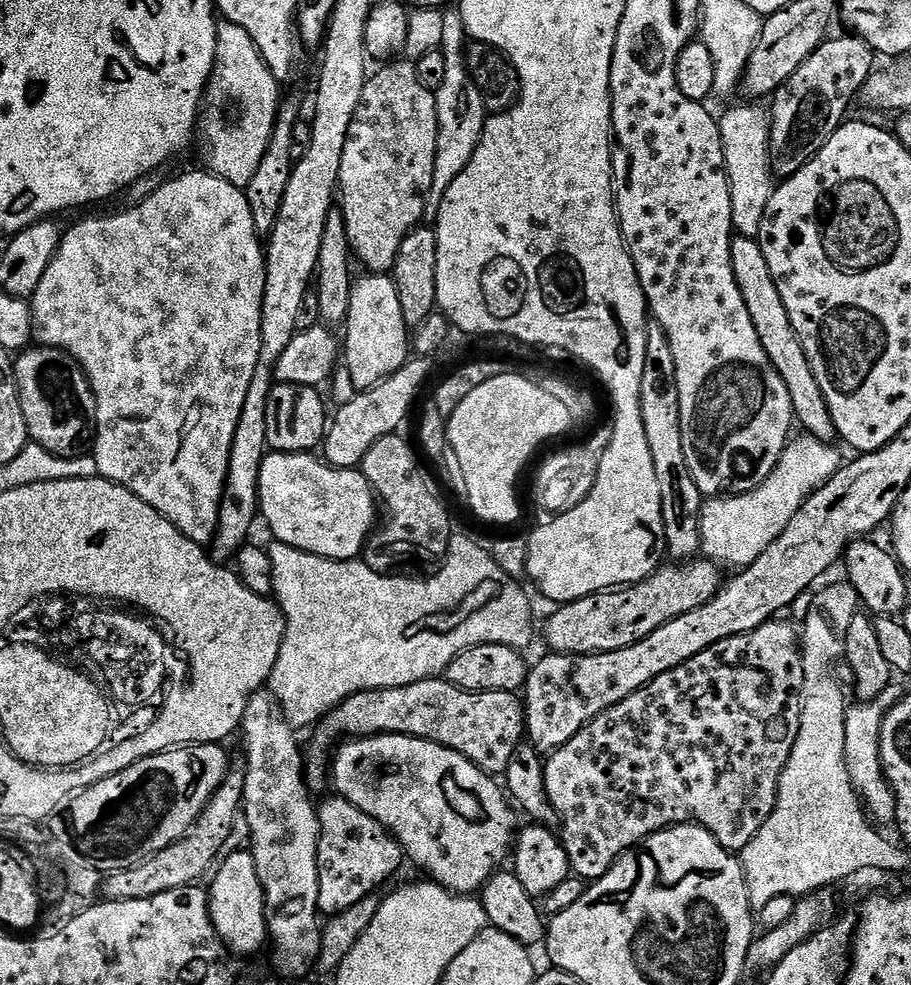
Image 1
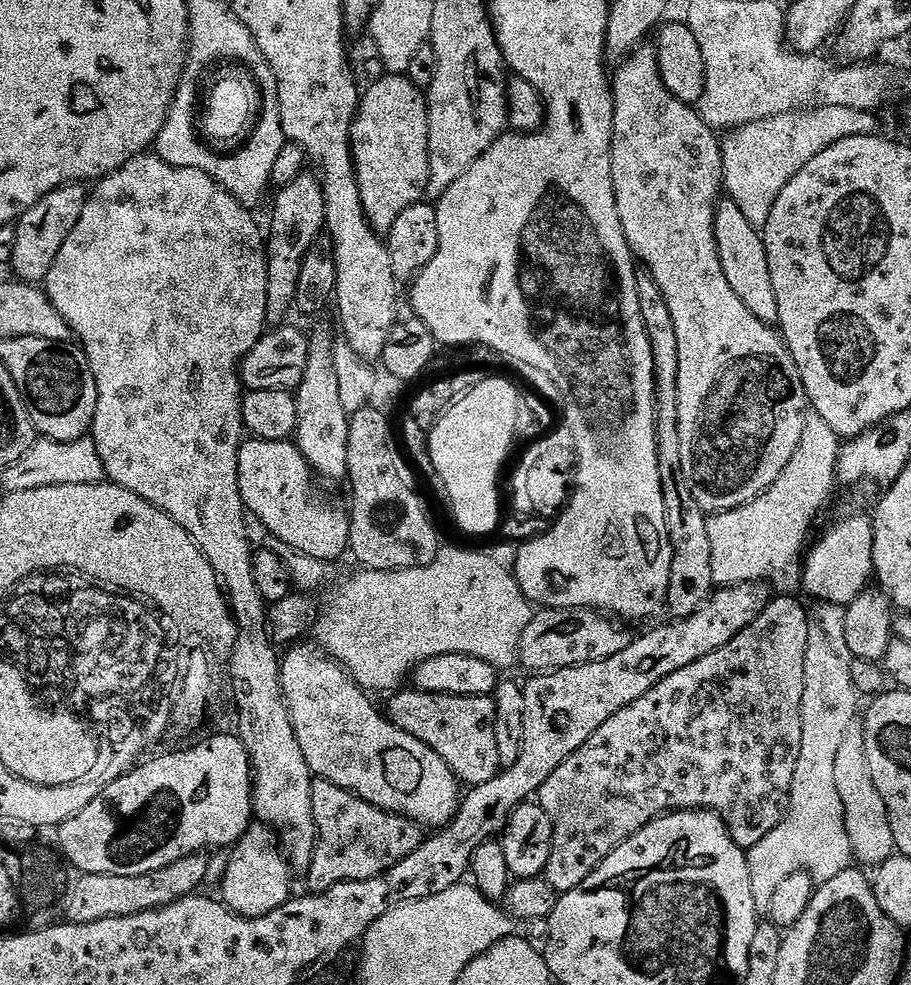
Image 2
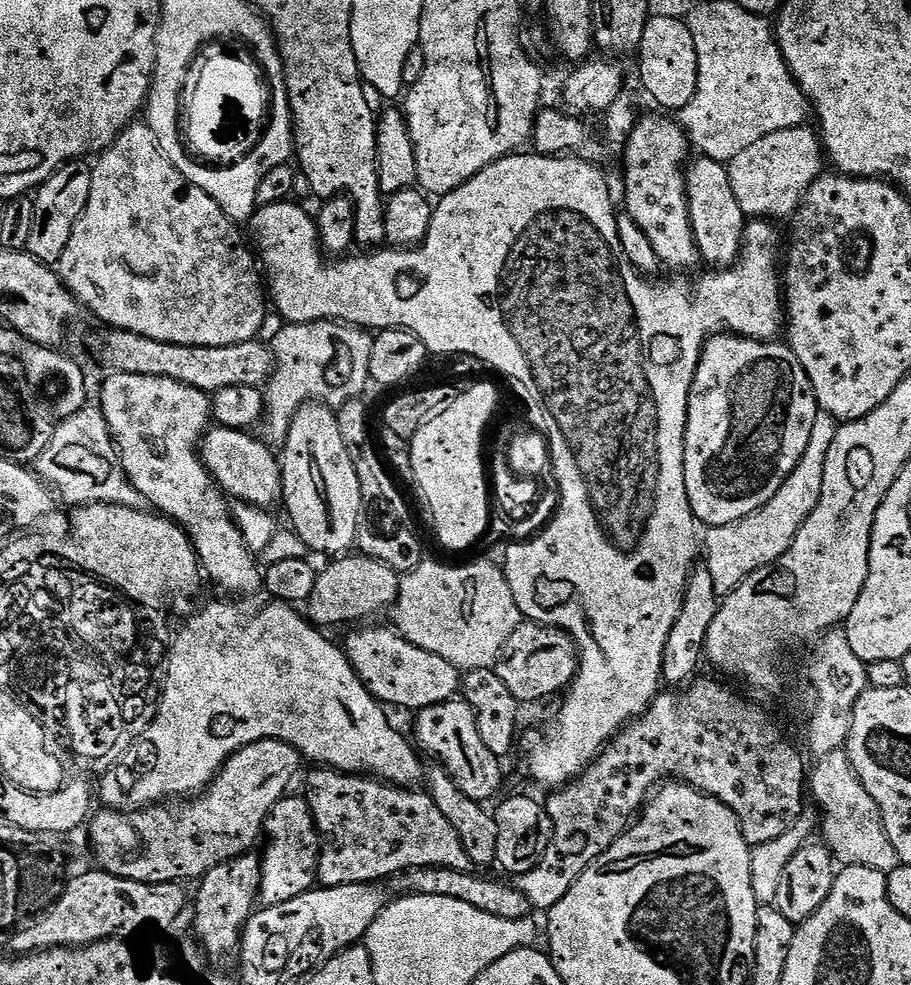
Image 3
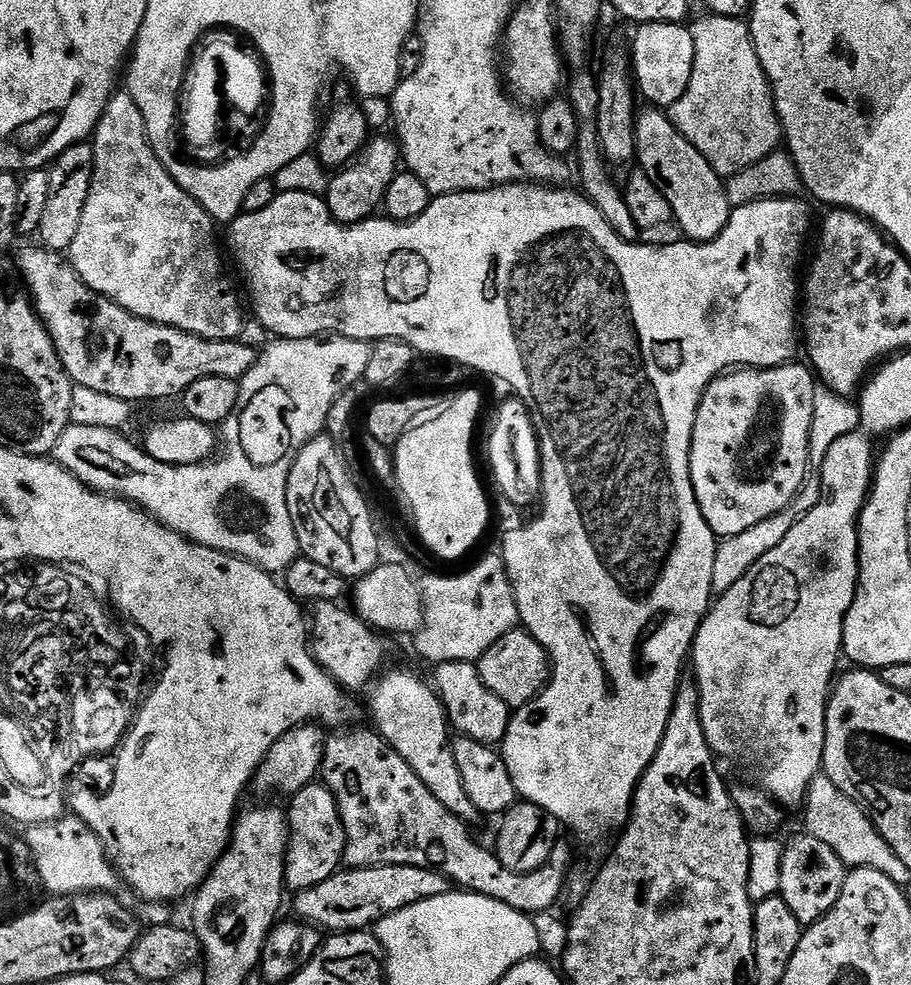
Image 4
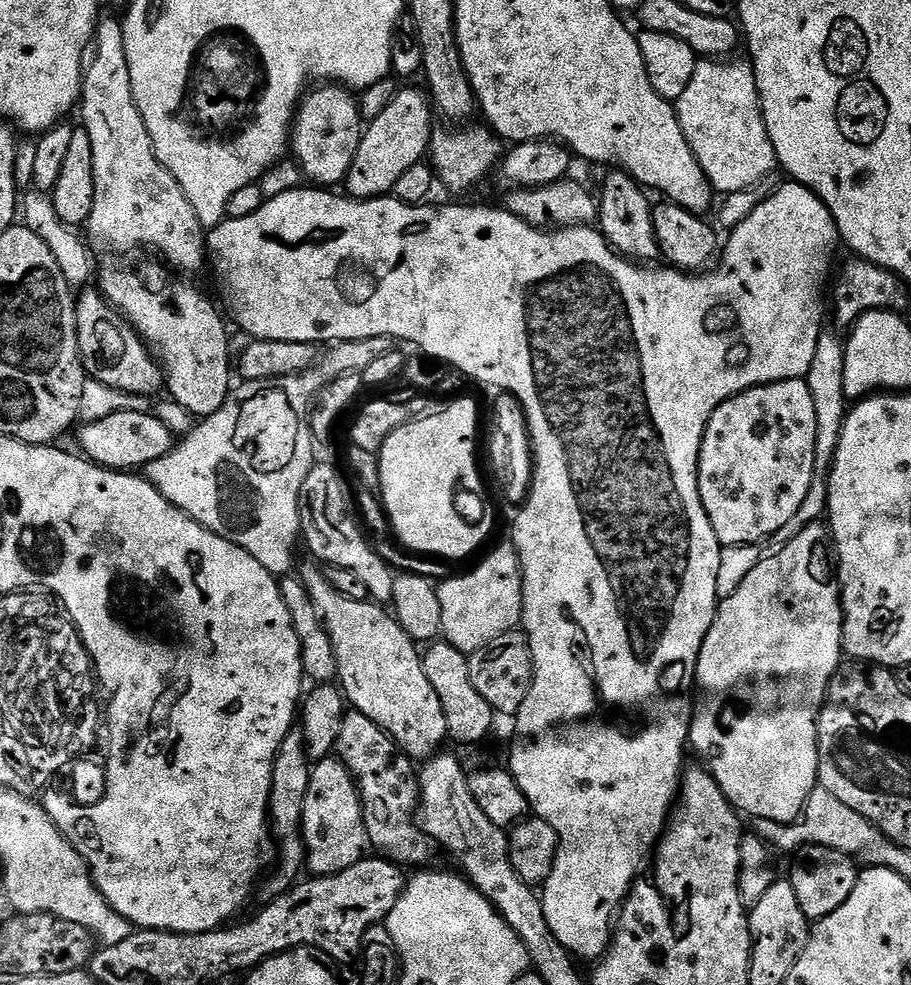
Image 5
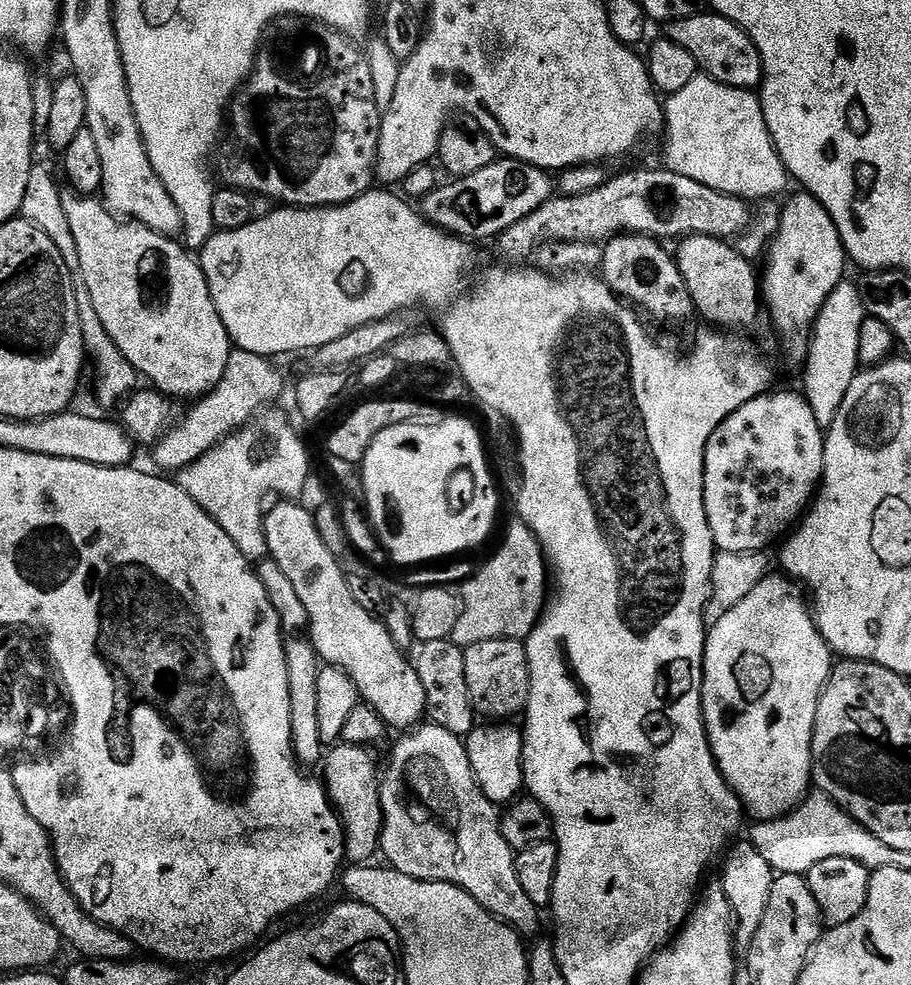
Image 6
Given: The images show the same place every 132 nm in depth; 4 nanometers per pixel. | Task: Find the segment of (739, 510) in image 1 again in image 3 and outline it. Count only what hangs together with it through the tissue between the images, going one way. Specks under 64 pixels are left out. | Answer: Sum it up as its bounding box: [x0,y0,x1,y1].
[702,411,838,598]

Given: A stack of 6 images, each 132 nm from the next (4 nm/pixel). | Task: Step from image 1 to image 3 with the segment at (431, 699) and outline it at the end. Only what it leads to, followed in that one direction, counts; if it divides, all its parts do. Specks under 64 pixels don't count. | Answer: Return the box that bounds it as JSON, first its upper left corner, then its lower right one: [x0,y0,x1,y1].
[414,698,504,802]

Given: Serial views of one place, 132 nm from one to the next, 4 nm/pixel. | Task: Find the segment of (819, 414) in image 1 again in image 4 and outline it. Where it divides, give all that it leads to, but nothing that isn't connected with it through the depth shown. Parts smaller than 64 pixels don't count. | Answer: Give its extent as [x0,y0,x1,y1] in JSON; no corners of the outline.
[636,110,734,244]

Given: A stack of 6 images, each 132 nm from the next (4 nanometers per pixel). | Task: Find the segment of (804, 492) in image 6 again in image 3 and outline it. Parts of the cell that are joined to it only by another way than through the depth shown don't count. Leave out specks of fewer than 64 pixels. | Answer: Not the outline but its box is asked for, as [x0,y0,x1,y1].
[684,334,817,528]

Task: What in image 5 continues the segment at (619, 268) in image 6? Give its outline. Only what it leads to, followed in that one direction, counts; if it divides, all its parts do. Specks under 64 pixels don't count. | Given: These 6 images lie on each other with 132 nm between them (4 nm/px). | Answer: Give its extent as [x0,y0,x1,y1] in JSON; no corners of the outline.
[598,170,661,262]

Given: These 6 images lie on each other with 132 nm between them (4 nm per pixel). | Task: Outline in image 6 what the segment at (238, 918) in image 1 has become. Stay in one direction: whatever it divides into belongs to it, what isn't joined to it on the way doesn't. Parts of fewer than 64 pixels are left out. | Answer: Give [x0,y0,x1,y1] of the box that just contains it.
[322,743,381,865]

